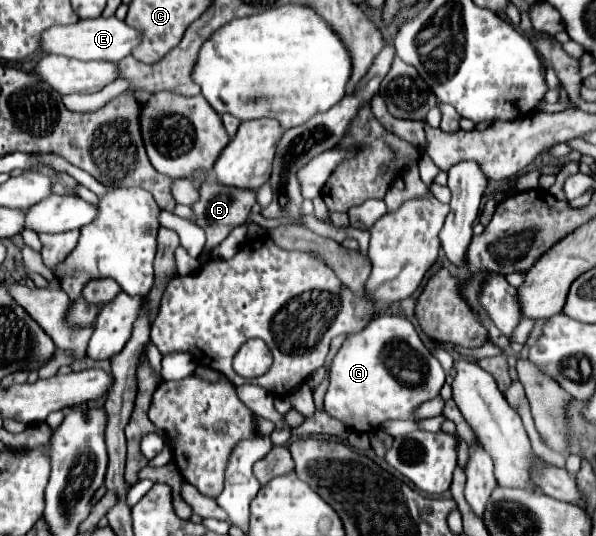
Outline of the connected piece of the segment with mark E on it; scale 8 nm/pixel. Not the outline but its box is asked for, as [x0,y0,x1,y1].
[42,16,142,62]

